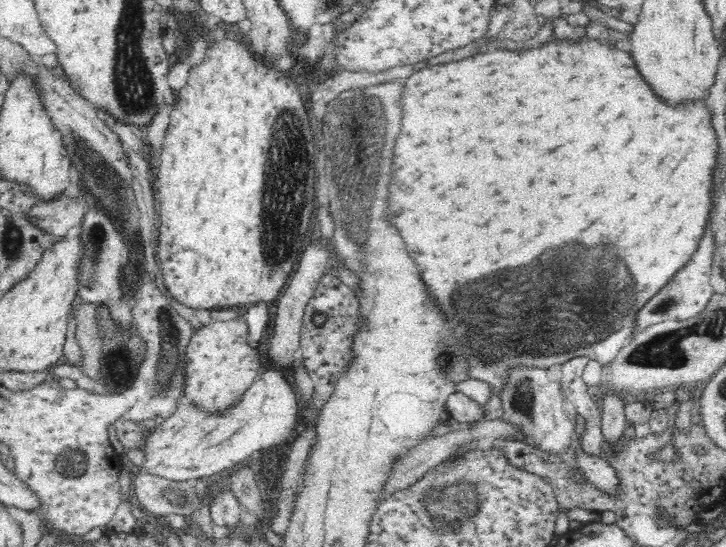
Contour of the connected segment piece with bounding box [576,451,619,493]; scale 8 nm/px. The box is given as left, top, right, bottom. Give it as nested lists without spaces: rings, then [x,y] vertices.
[[[586,451],[576,454],[576,468],[600,490],[608,490],[606,493],[615,493],[617,491],[618,479],[612,468],[604,464],[602,458],[598,455],[592,455]]]

